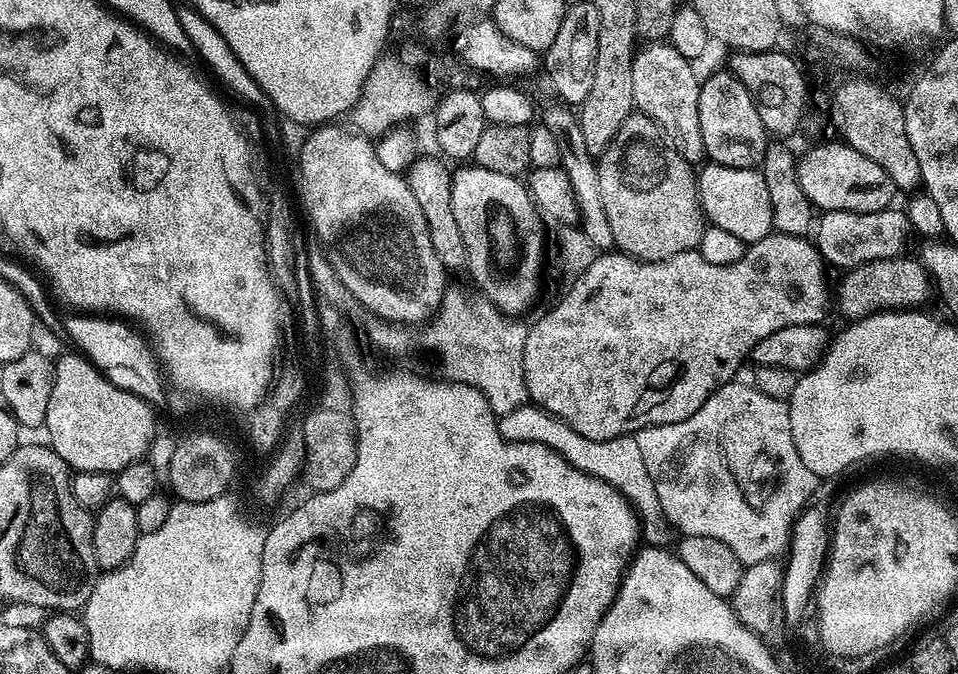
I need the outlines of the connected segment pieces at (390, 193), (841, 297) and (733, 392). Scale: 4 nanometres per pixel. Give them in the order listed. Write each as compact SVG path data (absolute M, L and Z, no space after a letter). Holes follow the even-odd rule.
M320 126L308 137L300 152L304 159L304 187L307 193L308 218L315 237L323 245L328 260L342 286L352 292L360 308L390 323L420 326L432 320L440 309L446 287L446 269L430 242L430 230L422 210L410 190L407 179L394 170L386 170L378 158L377 145L363 134L347 132L336 126Z
M911 255L882 258L874 262L857 264L843 273L844 281L840 289L835 289L834 304L840 307L845 321L855 322L885 310L920 310L934 296L934 284L930 273L919 259L911 260Z
M729 382L723 384L718 390L714 390L714 394L710 394L710 398L706 398L706 402L702 402L702 406L698 406L698 410L694 410L694 414L690 414L690 418L682 418L682 422L645 426L645 428L640 428L635 432L634 435L638 442L638 450L642 450L642 462L646 462L650 482L654 482L658 503L662 505L662 514L666 514L666 518L672 523L673 529L681 537L718 538L718 542L726 542L726 546L730 546L730 550L734 550L734 554L738 554L740 561L747 566L754 562L766 562L785 555L792 536L793 524L809 501L812 500L810 498L816 492L818 478L806 466L806 462L802 462L802 458L798 454L798 446L794 446L794 434L790 430L790 414L787 403L762 394L751 383L740 383ZM744 476L768 476L768 480L744 480ZM744 484L772 484L772 488L744 488Z

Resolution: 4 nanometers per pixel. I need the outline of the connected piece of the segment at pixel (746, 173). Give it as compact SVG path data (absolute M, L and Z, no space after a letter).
M705 163L698 172L700 205L708 224L742 238L746 246L758 243L773 231L769 191L760 170Z

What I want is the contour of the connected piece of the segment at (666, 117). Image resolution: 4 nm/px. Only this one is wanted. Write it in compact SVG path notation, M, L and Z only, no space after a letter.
M652 42L632 57L634 74L634 105L645 116L650 117L668 140L693 166L705 163L706 153L702 142L702 126L698 122L698 98L701 81L696 80L693 61L682 58L667 42Z

